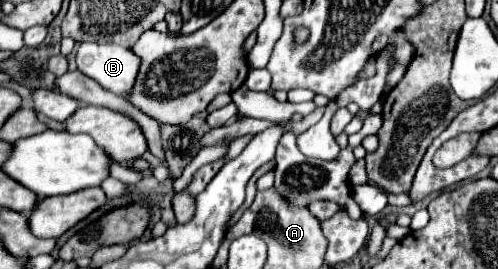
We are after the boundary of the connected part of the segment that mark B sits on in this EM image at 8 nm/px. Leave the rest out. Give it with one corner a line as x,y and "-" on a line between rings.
81,43
77,49
77,67
103,89
117,95
129,95
141,67
141,57
121,45

